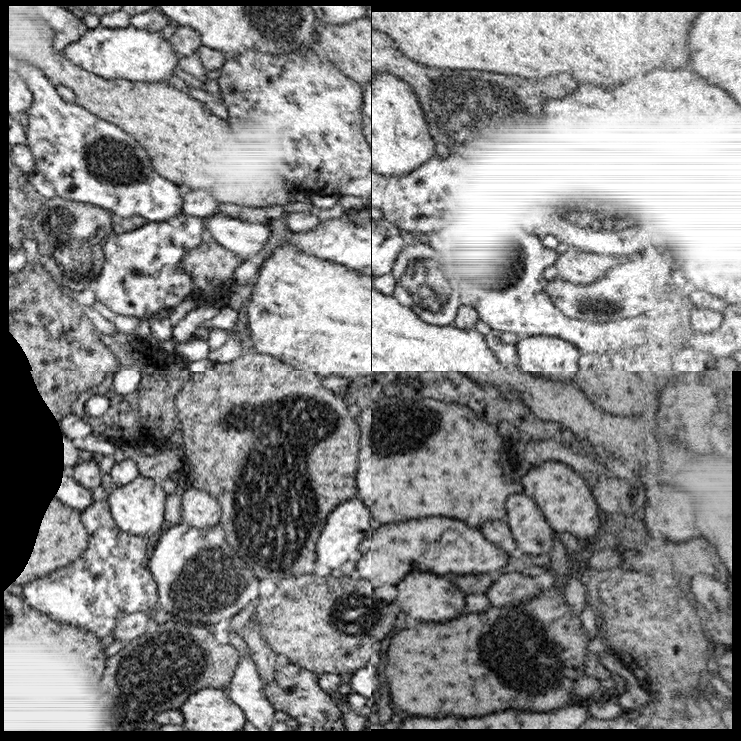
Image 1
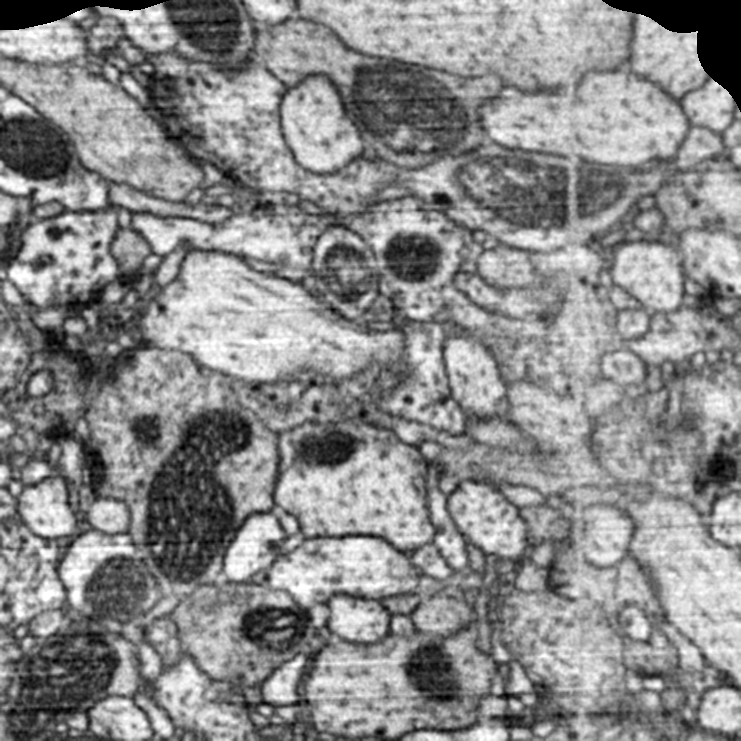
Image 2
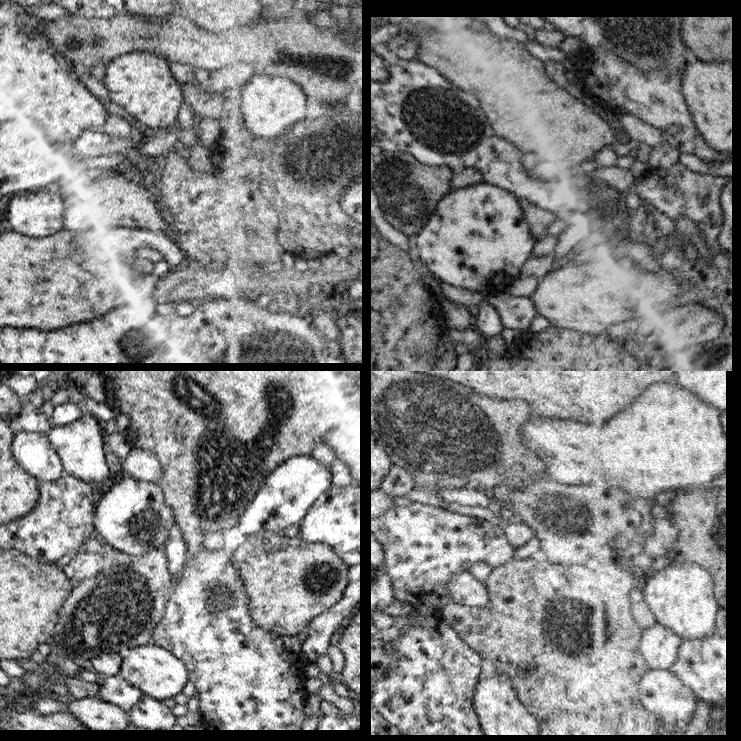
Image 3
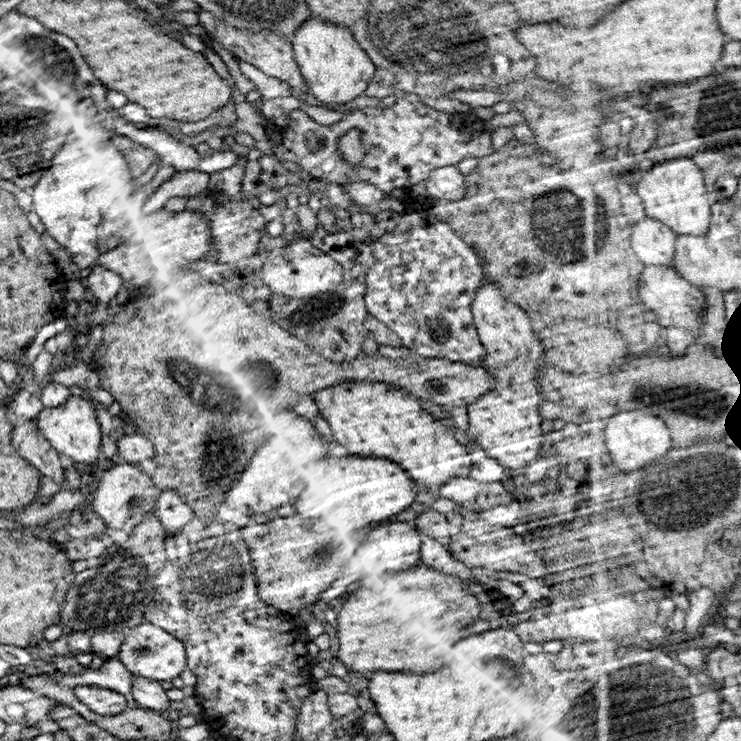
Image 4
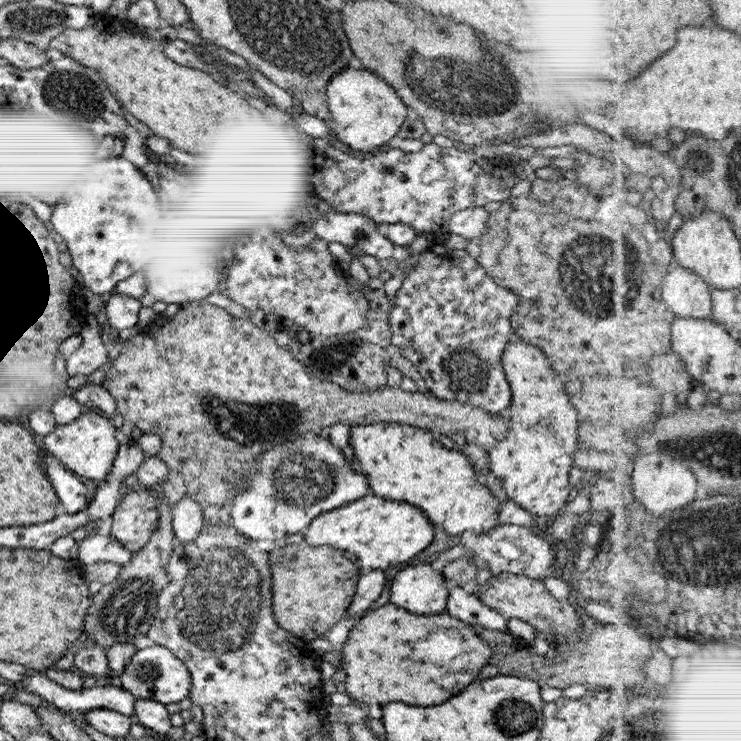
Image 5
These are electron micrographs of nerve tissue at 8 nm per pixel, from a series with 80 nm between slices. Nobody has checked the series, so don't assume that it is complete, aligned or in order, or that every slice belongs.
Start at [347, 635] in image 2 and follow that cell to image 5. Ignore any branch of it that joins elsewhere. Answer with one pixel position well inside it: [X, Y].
[421, 590]

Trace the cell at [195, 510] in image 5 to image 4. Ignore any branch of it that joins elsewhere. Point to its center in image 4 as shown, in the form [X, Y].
[173, 513]

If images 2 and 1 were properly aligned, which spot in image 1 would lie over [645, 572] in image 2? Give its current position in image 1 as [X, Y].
[723, 544]

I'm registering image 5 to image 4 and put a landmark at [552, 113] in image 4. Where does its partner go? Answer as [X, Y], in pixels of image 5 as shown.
[584, 159]

